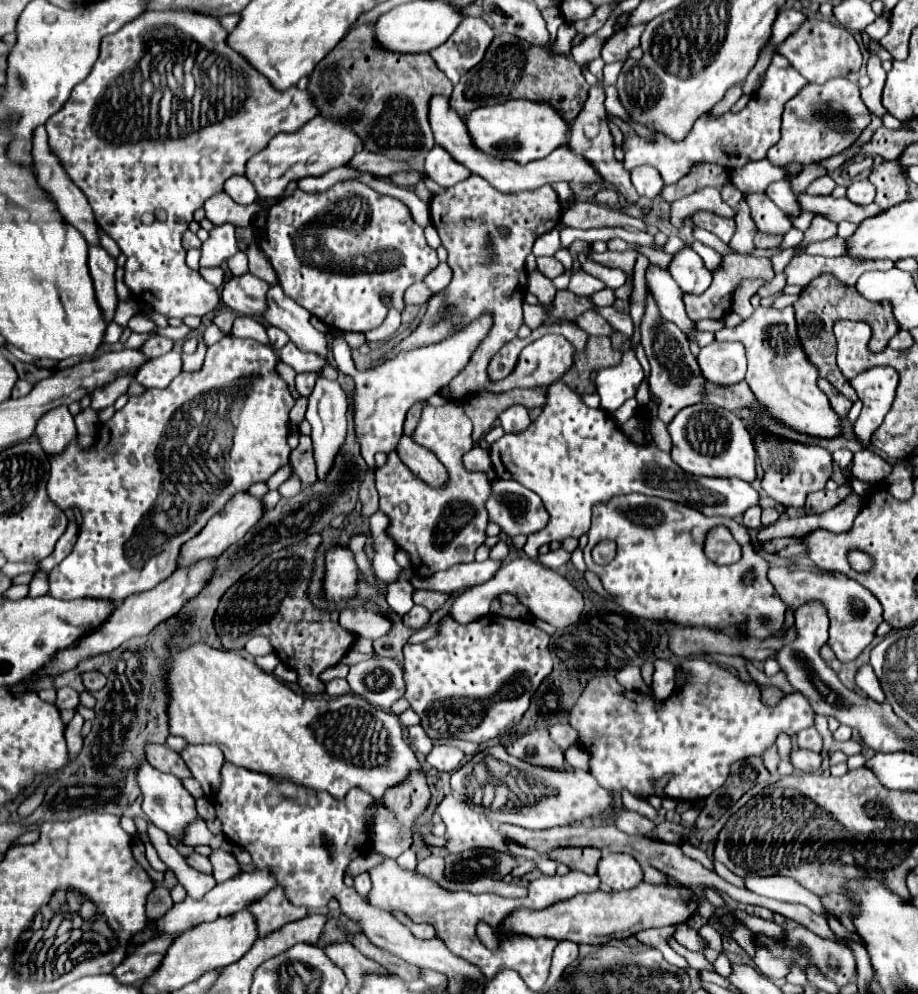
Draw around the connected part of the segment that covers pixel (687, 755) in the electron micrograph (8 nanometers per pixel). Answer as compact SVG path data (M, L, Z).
M686 658L680 664L684 684L676 688L668 698L658 700L650 694L638 690L626 690L620 686L616 676L594 676L588 680L582 696L568 714L568 724L578 732L576 744L590 754L590 772L598 784L610 792L628 790L640 800L656 796L654 784L666 774L672 772L674 778L664 786L664 798L680 802L702 802L716 788L720 788L728 774L730 766L736 760L762 756L770 746L776 744L776 738L784 732L794 736L802 728L814 726L814 710L804 698L804 694L790 692L784 694L776 706L766 706L760 700L760 688L754 682L744 682L726 668L708 662L706 658Z

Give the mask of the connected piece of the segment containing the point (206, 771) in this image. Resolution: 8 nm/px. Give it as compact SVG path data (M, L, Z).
M188 746L180 754L190 768L192 776L200 782L206 796L214 796L220 788L220 772L224 766L224 754L218 746Z

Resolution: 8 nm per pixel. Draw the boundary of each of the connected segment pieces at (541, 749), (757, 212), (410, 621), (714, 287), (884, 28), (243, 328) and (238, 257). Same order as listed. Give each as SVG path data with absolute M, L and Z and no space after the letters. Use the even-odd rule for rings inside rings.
M532 730L528 734L518 736L506 750L516 758L526 758L526 762L540 764L540 766L554 766L564 768L564 752L562 748L550 738L548 730Z
M750 194L748 204L752 204L752 220L756 228L768 236L784 236L792 222L786 212L782 212L766 194Z
M414 606L408 614L404 614L402 622L412 628L412 630L418 630L422 626L426 626L430 622L430 612L424 608L424 606Z
M726 254L722 256L722 262L716 270L712 270L712 284L704 294L684 294L684 306L686 306L686 314L690 318L714 318L714 320L722 320L726 318L726 314L732 312L732 296L736 286L746 280L746 278L762 278L764 284L768 284L774 278L774 268L772 262L768 258L754 258L754 256L740 256L740 254Z
M878 16L876 20L865 29L865 32L870 38L880 41L884 35L888 33L889 29L890 21L882 18L882 16Z
M238 316L234 321L231 334L238 336L238 338L252 338L252 340L258 340L260 344L266 344L266 346L272 348L264 324L256 322L252 316Z
M244 252L234 254L234 256L228 260L228 266L230 266L230 270L232 270L234 276L246 274L246 272L248 272L248 258L246 258L246 254L244 254Z

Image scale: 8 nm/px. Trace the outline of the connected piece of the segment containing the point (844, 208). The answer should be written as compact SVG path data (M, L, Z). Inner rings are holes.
M802 192L796 196L800 210L802 212L812 212L816 216L826 216L832 222L854 222L860 224L864 218L880 212L880 208L876 204L872 206L856 206L852 202L848 202L848 198L834 198L834 196L812 196L808 192Z

